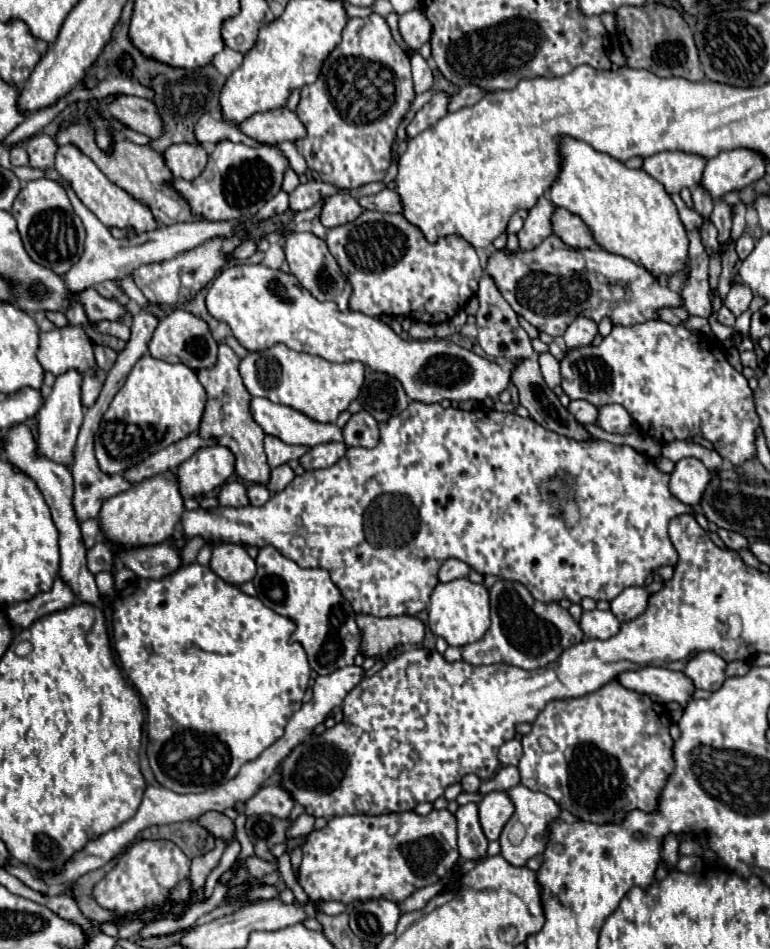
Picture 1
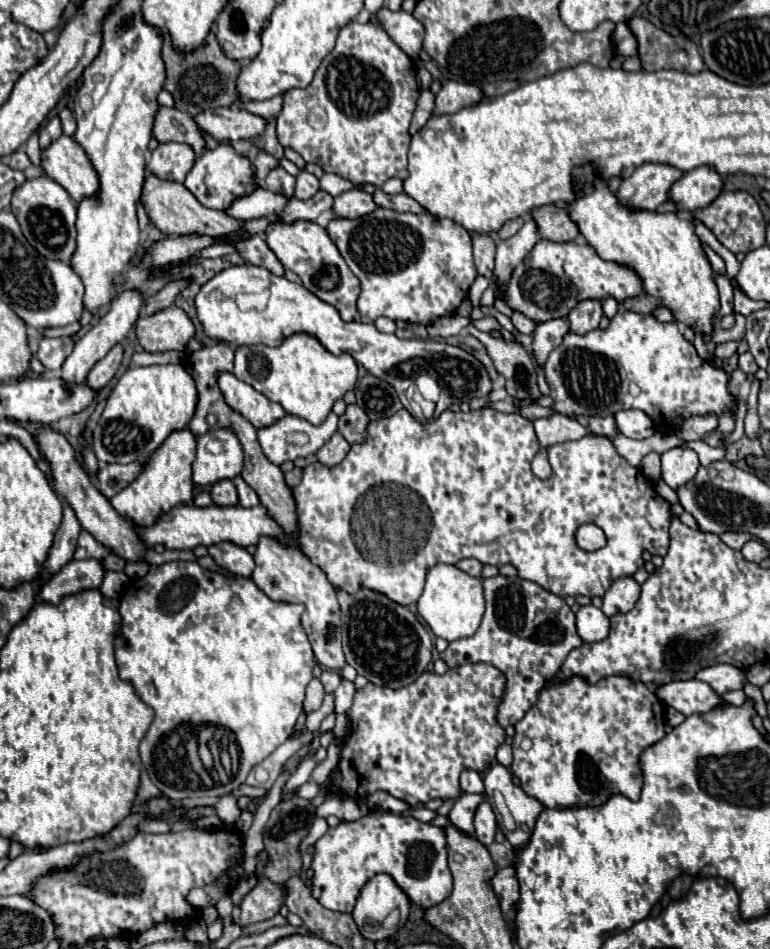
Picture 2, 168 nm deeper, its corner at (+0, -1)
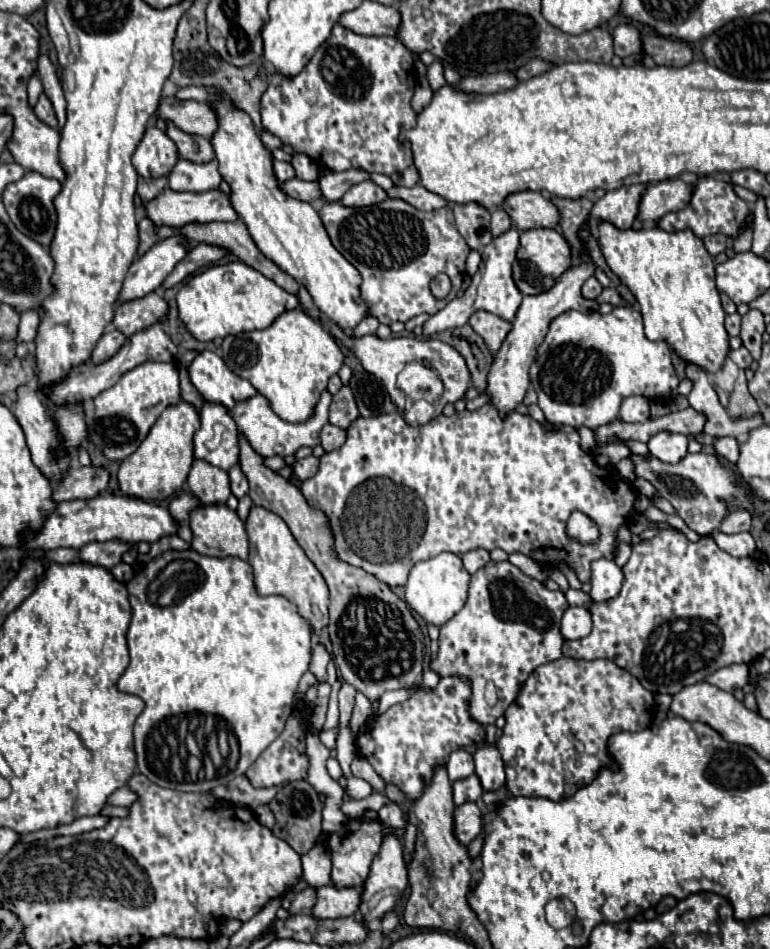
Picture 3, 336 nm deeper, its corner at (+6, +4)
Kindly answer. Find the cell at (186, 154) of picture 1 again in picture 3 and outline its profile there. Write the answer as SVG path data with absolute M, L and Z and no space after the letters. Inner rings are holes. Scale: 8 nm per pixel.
M156 125L146 127L142 141L138 143L132 163L142 177L162 177L172 171L178 161L178 151L174 141L160 131Z

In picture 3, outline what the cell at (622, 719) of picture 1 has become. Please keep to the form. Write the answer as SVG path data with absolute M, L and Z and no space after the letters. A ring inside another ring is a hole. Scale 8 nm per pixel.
M560 657L546 665L540 665L522 683L514 703L506 709L506 725L502 737L496 741L506 767L506 789L512 795L522 797L546 797L552 801L564 799L566 781L574 781L578 787L588 785L598 775L598 769L612 767L614 763L606 753L606 741L620 731L642 731L652 723L654 695L646 691L636 677L618 667L610 659L570 659Z

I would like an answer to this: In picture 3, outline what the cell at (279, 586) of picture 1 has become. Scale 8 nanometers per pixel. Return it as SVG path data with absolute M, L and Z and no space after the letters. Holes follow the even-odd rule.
M252 505L246 517L246 533L250 539L250 565L254 569L254 587L258 595L282 595L296 603L300 615L314 627L328 625L328 587L314 563L306 557L302 547L292 537L288 525L272 511Z

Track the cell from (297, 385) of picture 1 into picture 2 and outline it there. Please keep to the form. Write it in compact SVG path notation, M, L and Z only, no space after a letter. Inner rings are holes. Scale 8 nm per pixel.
M294 334L282 342L278 348L270 346L240 346L234 358L234 372L246 384L252 384L254 390L278 402L288 414L308 420L310 424L322 424L330 414L336 400L342 400L344 394L356 388L358 366L352 356L330 354L316 338L308 334Z

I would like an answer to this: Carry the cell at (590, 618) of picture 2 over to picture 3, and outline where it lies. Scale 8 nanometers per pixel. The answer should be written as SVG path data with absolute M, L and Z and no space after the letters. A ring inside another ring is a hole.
M568 607L564 611L560 625L560 633L564 639L568 641L582 639L590 633L590 629L592 629L592 617L586 607Z

